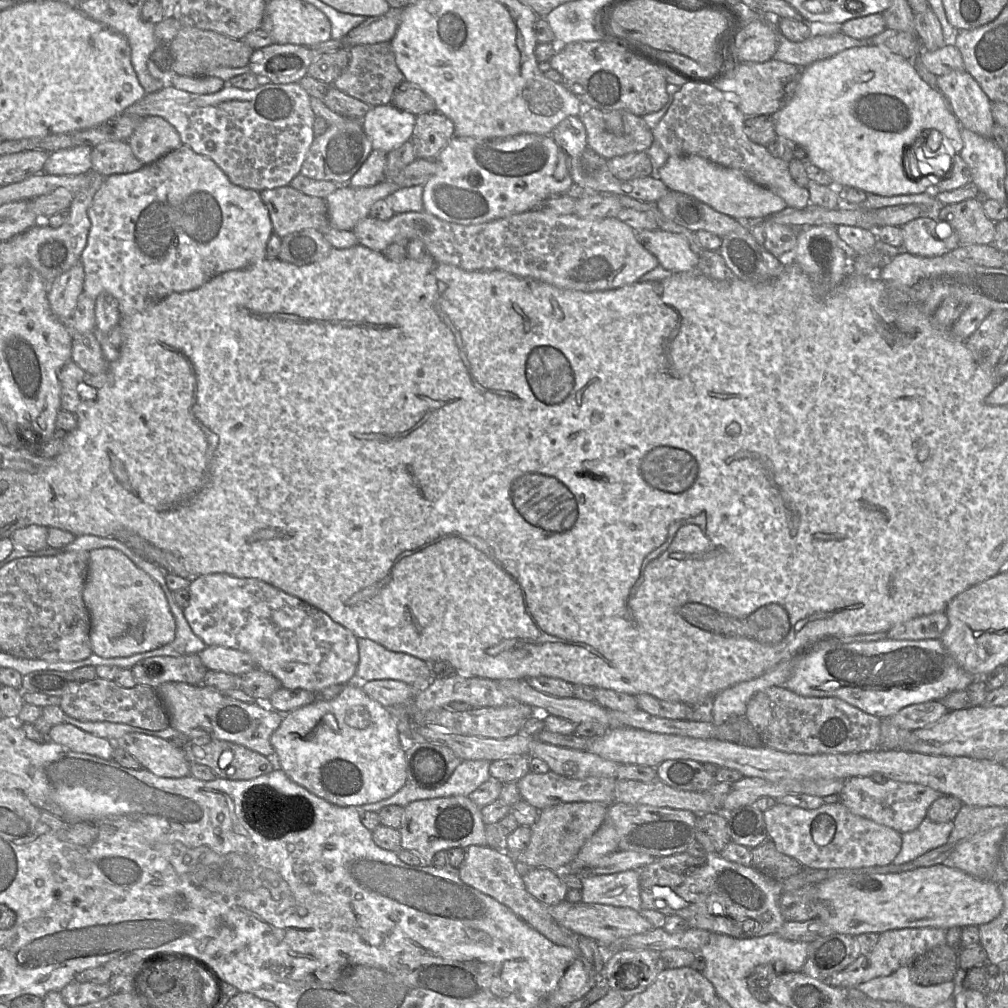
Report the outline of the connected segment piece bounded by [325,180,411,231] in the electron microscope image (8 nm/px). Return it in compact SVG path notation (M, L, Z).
M387 180L371 187L354 188L340 185L325 202L329 225L345 231L352 231L363 219L369 216L371 206L378 200L386 199L394 192L411 186L399 185Z

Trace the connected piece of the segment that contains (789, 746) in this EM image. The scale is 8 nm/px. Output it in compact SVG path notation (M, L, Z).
M771 686L750 699L745 717L764 745L786 753L815 755L878 749L881 718L837 697L806 697L783 686Z

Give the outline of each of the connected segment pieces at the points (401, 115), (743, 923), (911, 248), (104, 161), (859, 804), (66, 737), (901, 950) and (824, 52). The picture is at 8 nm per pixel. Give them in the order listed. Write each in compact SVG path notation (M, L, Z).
M389 103L373 106L362 119L362 126L373 149L388 153L411 139L415 122L414 114Z
M687 852L657 857L654 862L640 869L643 909L655 910L665 916L677 915L687 920L690 927L740 939L776 934L786 922L780 911L781 882L753 866L730 862L720 853L712 852L707 852L702 857L695 857Z
M934 214L919 217L901 226L903 233L903 251L916 256L934 257L947 254L956 249L959 239L955 230L945 221L935 218Z
M107 141L91 152L91 171L104 177L140 170L144 164L134 155L128 141Z
M854 776L846 779L835 800L844 804L850 812L878 824L890 827L903 834L915 830L927 817L931 804L943 795L929 786L888 779L876 782L869 776Z
M67 722L53 725L47 739L65 745L75 752L95 755L106 760L113 759L113 741L84 731Z
M906 928L881 933L877 945L869 954L860 955L851 965L833 975L827 983L833 987L850 989L874 978L889 976L899 968L911 965L929 950L947 944L947 930L940 928Z
M778 29L779 46L773 59L796 65L800 68L830 58L854 47L872 45L873 38L855 39L843 33L811 36L802 42L792 42Z

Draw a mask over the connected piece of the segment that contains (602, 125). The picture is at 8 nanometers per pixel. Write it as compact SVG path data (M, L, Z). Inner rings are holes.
M584 108L580 114L587 133L587 147L606 160L630 153L646 152L653 140L652 130L643 117L627 111L603 112L596 108Z

